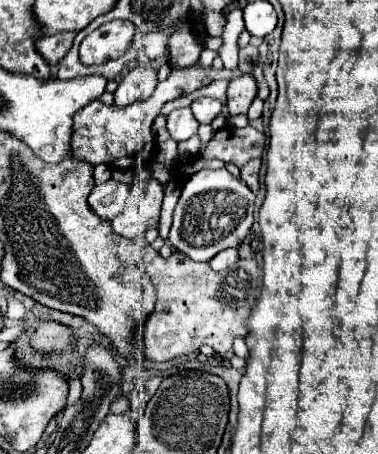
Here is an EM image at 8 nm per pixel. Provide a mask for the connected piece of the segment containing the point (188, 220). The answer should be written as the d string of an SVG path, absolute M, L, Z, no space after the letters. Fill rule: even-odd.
M208 168L192 174L174 208L174 222L168 236L170 244L194 262L210 262L214 254L226 248L238 248L254 224L254 198L254 192L226 168ZM214 246L218 246L216 252Z

